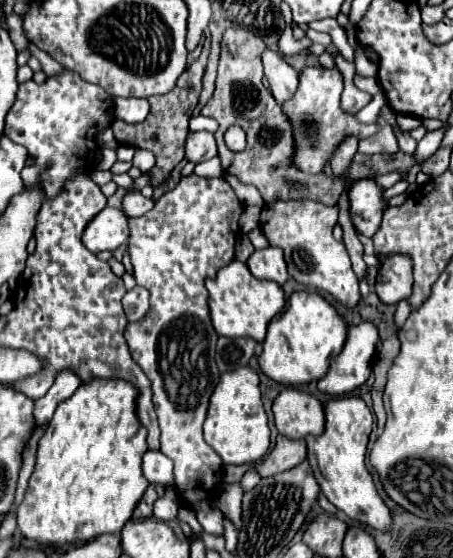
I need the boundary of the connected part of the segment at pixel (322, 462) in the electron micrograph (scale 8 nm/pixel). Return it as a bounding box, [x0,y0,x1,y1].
[307,397,391,531]

